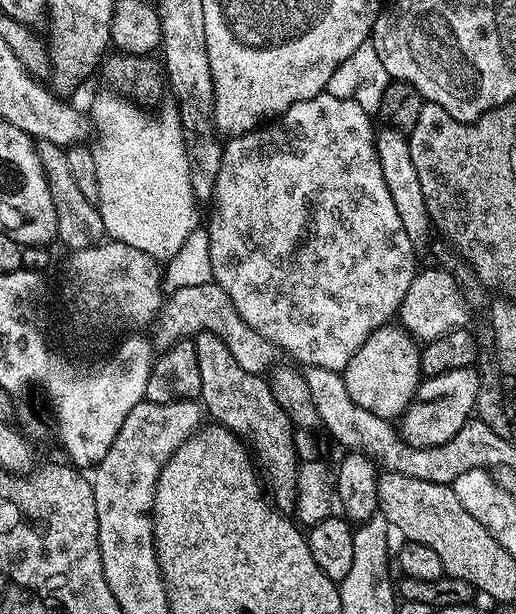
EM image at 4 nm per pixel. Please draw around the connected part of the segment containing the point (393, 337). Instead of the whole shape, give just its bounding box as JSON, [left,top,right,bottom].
[345,325,422,418]

